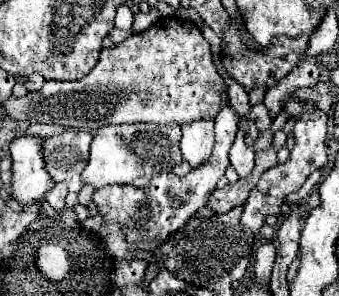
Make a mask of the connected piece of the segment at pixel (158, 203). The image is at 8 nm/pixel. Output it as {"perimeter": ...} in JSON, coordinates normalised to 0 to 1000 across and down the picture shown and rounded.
{"perimeter":[[[658,311],[652,372],[634,392],[634,500],[628,500],[622,541],[611,547],[611,561],[587,561],[587,574],[563,574],[540,601],[522,601],[516,588],[499,581],[499,588],[469,588],[445,608],[445,628],[434,635],[434,682],[440,682],[451,730],[428,764],[398,770],[398,777],[375,777],[369,804],[381,824],[398,824],[422,845],[457,845],[469,811],[481,811],[499,791],[510,791],[516,777],[528,777],[528,764],[540,764],[581,709],[593,709],[611,689],[617,655],[634,642],[646,601],[664,588],[664,568],[676,561],[676,500],[687,493],[705,405],[711,405],[705,385],[676,358],[676,331]]]}

